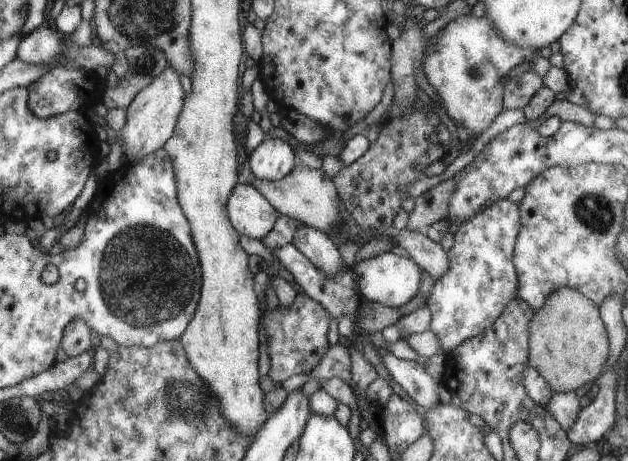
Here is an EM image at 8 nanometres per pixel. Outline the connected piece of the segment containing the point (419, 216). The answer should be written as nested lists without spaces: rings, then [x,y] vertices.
[[[454,179],[440,181],[414,199],[414,207],[408,213],[407,231],[424,231],[430,225],[446,218],[448,199],[454,191]]]

